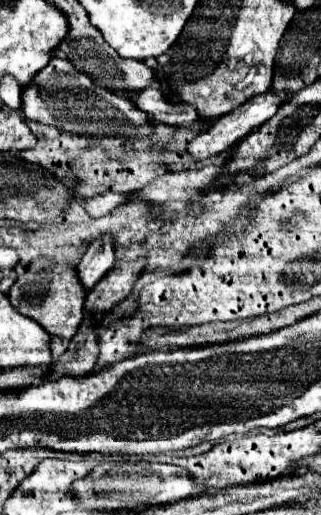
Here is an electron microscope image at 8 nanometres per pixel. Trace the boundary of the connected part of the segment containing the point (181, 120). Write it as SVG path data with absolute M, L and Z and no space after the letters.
M152 85L142 91L128 91L124 93L134 99L136 97L136 107L150 113L158 123L174 125L174 127L188 127L200 117L196 117L196 109L192 105L180 105L180 101L168 101L164 93L160 93L160 85Z

